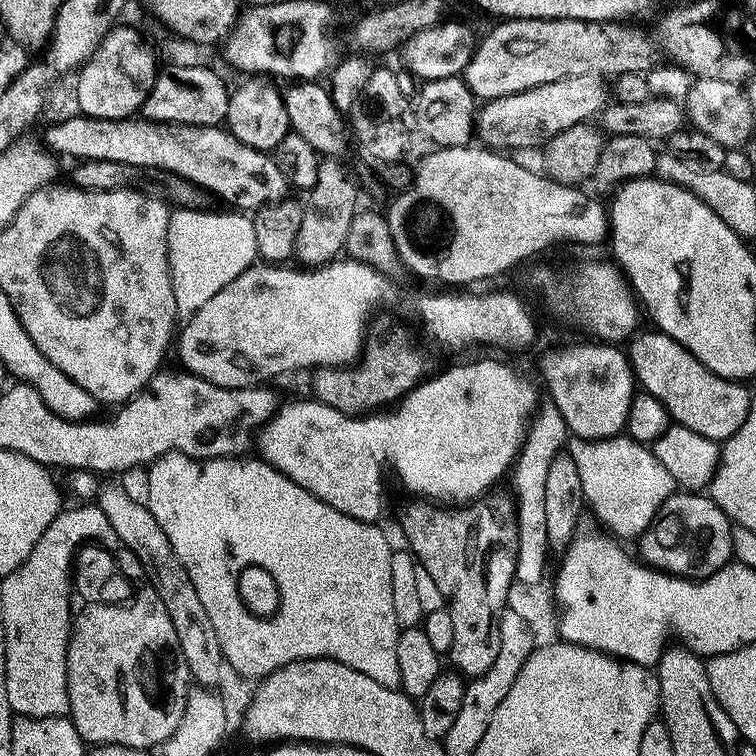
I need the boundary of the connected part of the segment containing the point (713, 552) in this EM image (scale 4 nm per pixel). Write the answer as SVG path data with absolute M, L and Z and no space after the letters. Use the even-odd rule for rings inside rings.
M675 494L656 516L652 527L640 537L638 547L647 567L697 582L733 563L733 523L712 499L704 494Z

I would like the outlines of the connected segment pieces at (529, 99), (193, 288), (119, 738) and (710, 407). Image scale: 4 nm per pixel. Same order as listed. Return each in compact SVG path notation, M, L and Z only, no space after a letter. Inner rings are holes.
M583 74L582 77L550 82L549 85L526 90L525 93L489 100L479 109L475 135L481 145L492 150L539 149L558 134L579 124L595 121L610 103L608 84L609 81L603 76Z
M181 207L172 212L168 227L168 261L172 271L172 293L181 317L191 318L230 282L253 267L259 256L253 219L232 211L204 212Z
M152 588L150 591L144 592L144 596L140 596L140 604L136 604L136 608L128 608L128 612L108 612L108 608L96 608L96 624L100 624L100 628L96 628L96 632L72 632L72 641L68 643L68 689L70 690L70 719L73 726L84 739L85 745L88 746L109 744L110 746L126 746L127 748L143 748L145 750L159 749L178 730L178 726L186 714L190 695L188 667L183 656L180 655L178 634L174 634L170 614L166 610L162 598ZM147 656L152 656L148 660L149 666L152 667L149 672L144 669L144 659Z
M649 330L645 336L637 335L630 347L630 363L639 387L658 400L677 425L702 438L727 442L747 422L754 400L743 383L723 380L718 374L706 370L694 354L655 330Z

